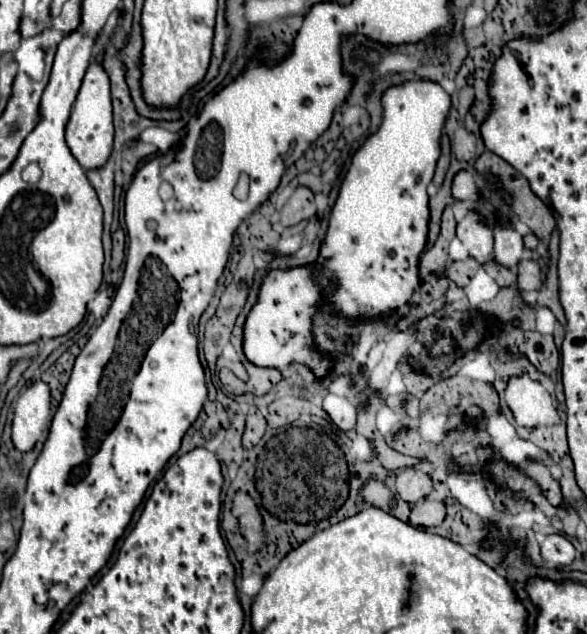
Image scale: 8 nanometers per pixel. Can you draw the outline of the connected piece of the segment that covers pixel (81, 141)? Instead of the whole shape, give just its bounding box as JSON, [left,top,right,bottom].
[66,51,114,169]

